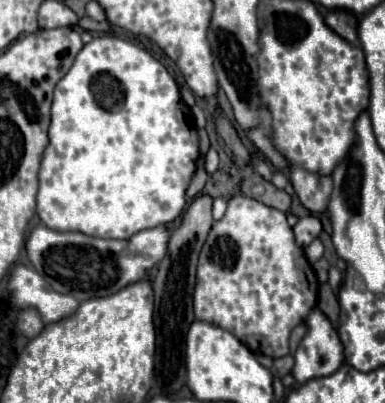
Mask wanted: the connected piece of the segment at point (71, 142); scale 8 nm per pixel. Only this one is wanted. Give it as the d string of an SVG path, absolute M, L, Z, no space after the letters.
M101 36L93 38L89 44L81 48L77 54L71 70L59 80L55 88L55 98L51 106L51 124L47 130L49 144L43 150L41 156L41 170L39 170L39 194L37 194L37 214L41 222L47 228L53 228L57 232L81 232L87 236L99 236L99 238L115 238L115 240L127 240L129 236L155 228L161 224L173 222L183 206L185 206L185 190L191 182L191 176L197 168L197 158L199 158L199 138L193 134L193 114L187 104L181 104L179 88L173 80L173 76L167 72L167 68L157 62L147 50L135 46L129 40L117 38L117 36Z

